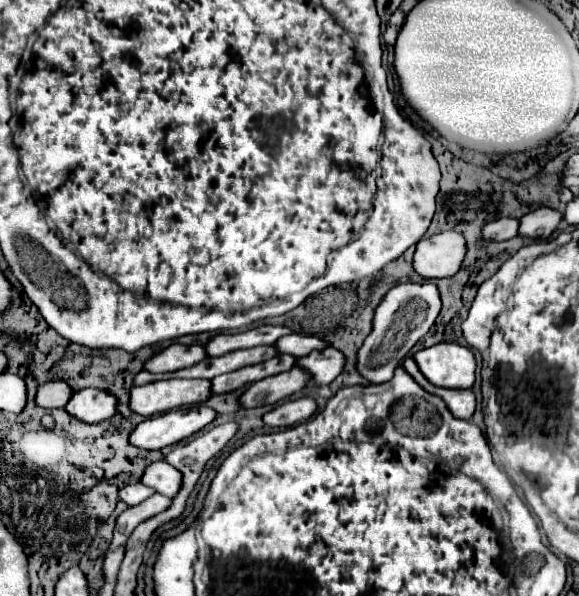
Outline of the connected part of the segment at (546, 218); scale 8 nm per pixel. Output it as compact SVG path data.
M539 207L519 219L519 235L531 239L549 239L551 233L557 229L563 215L549 207Z

